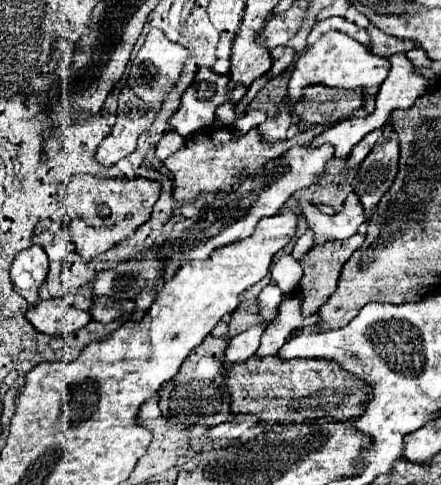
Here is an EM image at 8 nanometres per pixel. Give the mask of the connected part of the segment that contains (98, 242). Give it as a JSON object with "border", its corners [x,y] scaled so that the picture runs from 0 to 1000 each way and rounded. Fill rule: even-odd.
{"border":[[[172,361],[163,373],[136,390],[136,410],[150,419],[159,447],[159,489],[172,505],[172,522],[190,534],[209,534],[277,493],[304,485],[304,476],[327,464],[345,427],[363,406],[363,377],[340,369],[218,369],[209,361]]]}

